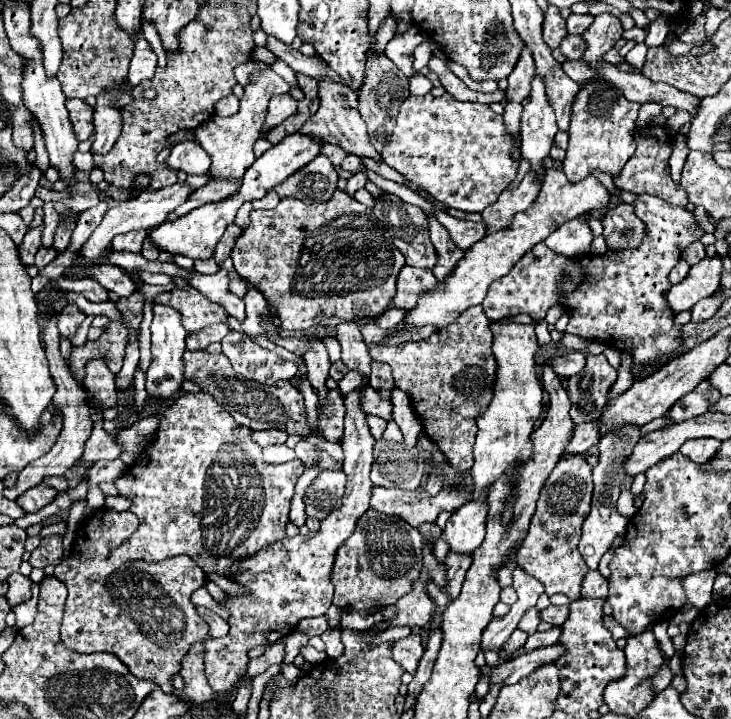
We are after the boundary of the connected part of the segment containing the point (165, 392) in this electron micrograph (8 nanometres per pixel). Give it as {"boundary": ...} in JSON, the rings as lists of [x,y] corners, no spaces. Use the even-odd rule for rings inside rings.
{"boundary":[[[162,303],[154,305],[154,319],[152,319],[152,363],[146,373],[146,391],[152,397],[170,397],[174,391],[180,389],[184,381],[184,363],[182,353],[186,349],[186,331],[182,327],[180,313],[174,307],[164,307]]]}

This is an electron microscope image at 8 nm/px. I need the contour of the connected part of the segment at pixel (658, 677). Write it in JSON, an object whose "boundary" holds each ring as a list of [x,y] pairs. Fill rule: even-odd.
{"boundary":[[[662,663],[662,667],[660,667],[660,671],[656,673],[656,675],[652,675],[652,691],[654,693],[660,693],[660,691],[664,691],[668,685],[670,685],[670,681],[672,681],[672,671],[670,671],[670,665],[668,663]]]}

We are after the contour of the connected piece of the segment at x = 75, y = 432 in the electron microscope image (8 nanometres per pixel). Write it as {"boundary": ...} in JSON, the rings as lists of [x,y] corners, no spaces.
{"boundary":[[[50,317],[44,321],[42,325],[42,341],[44,341],[44,347],[46,347],[46,357],[48,357],[48,363],[50,363],[50,375],[56,383],[56,393],[54,393],[54,407],[58,407],[62,411],[62,417],[64,417],[64,427],[58,435],[58,441],[54,443],[54,447],[40,459],[36,459],[34,463],[26,465],[20,473],[18,473],[18,485],[14,489],[6,489],[4,495],[8,499],[16,499],[18,495],[22,495],[26,489],[30,487],[36,487],[46,475],[64,475],[68,467],[72,467],[80,457],[82,457],[82,451],[84,451],[84,443],[86,439],[90,437],[90,431],[92,431],[92,419],[88,415],[88,395],[86,395],[86,389],[70,375],[64,359],[60,357],[60,351],[58,351],[58,345],[60,345],[60,335],[58,335],[58,327],[56,327],[56,317]]]}

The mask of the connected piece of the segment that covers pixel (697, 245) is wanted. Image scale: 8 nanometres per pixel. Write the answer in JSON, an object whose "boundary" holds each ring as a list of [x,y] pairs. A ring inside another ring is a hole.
{"boundary":[[[700,241],[690,243],[690,245],[682,251],[682,259],[684,259],[688,265],[696,265],[696,263],[700,263],[704,257],[706,257],[706,251],[704,251],[704,245],[702,245]]]}

